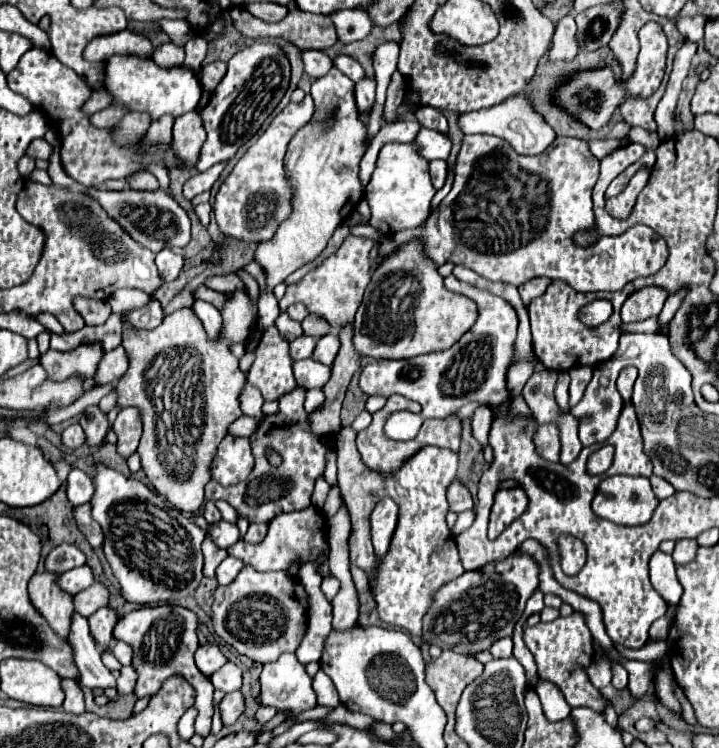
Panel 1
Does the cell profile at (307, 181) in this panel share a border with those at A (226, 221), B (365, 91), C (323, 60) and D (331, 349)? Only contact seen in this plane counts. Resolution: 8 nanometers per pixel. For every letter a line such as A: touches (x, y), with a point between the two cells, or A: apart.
A: touches (286, 173)
B: touches (355, 98)
C: touches (325, 74)
D: apart

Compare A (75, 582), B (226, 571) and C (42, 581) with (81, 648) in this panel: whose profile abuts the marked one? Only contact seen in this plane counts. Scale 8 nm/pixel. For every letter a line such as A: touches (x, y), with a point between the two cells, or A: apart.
A: apart
B: apart
C: touches (70, 624)

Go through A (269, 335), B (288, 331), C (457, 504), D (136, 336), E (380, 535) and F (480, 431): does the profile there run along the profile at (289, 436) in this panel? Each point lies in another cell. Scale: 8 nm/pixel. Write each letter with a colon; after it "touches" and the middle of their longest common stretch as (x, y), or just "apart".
A: touches (287, 392)
B: apart
C: apart
D: touches (204, 489)
E: apart
F: apart

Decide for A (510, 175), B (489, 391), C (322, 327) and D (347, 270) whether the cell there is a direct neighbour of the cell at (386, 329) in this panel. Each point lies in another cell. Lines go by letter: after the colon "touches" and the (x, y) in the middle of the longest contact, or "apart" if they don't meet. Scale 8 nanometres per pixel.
A: touches (406, 243)
B: touches (456, 341)
C: apart
D: touches (362, 296)

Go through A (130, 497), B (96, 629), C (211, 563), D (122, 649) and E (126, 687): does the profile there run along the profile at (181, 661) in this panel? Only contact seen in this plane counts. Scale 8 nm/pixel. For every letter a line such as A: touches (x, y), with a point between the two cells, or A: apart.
A: touches (161, 604)
B: touches (114, 629)
C: apart
D: touches (128, 644)
E: touches (137, 675)

